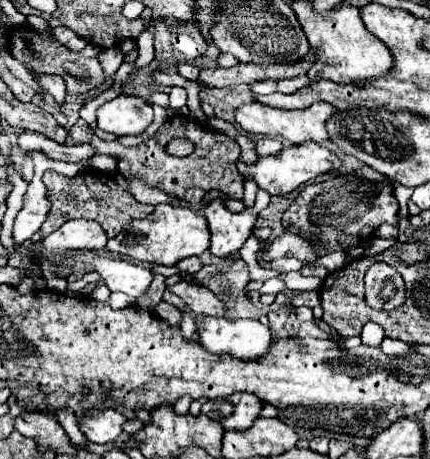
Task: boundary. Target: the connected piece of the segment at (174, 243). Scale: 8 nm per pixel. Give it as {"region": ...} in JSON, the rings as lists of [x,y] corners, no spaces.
{"region":[[[158,204],[152,214],[142,220],[134,220],[124,226],[120,236],[108,240],[106,250],[118,252],[136,260],[144,260],[150,264],[174,266],[178,260],[188,256],[200,256],[210,246],[210,230],[206,218],[198,210],[190,208],[174,208],[170,204]]]}

